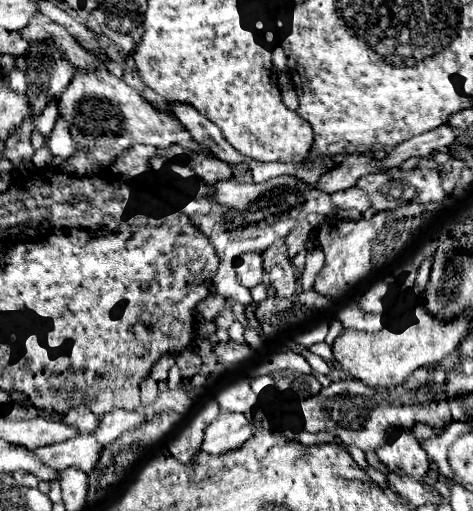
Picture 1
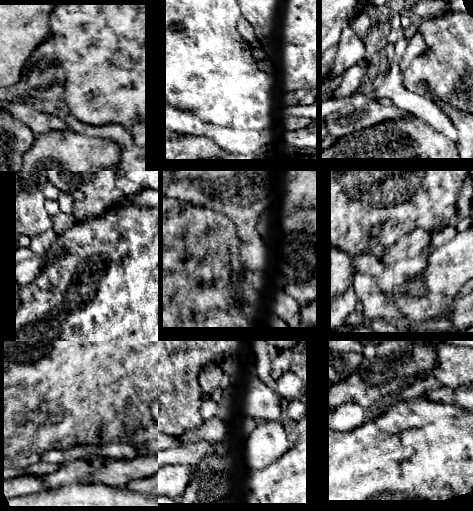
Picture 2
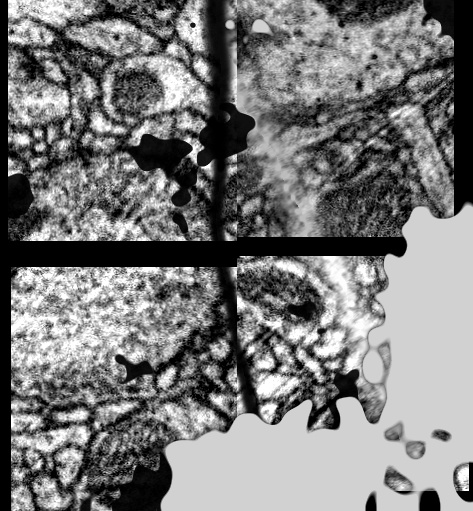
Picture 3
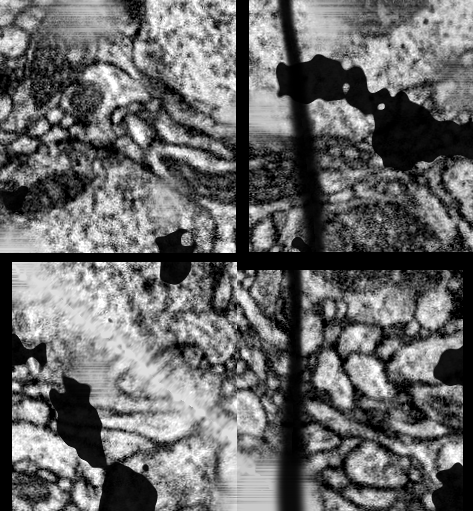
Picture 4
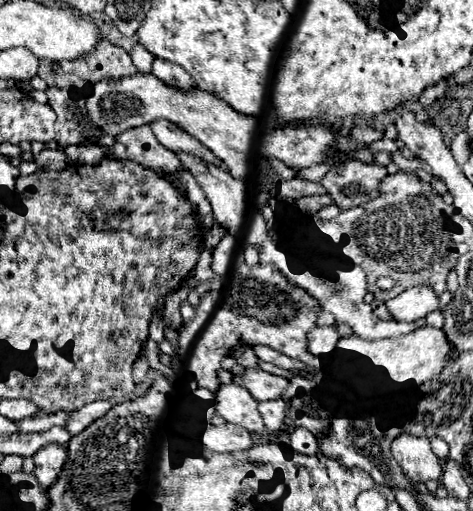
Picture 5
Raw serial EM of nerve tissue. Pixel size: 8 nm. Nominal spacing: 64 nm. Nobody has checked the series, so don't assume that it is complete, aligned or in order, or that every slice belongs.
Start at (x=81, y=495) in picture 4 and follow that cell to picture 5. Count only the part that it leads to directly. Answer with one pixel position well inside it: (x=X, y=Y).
(x=48, y=461)

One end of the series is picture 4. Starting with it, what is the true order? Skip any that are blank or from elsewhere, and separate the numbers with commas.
4, 2, 1, 3, 5

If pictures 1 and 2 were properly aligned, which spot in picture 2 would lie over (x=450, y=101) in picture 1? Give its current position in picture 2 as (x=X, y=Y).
(x=342, y=11)

